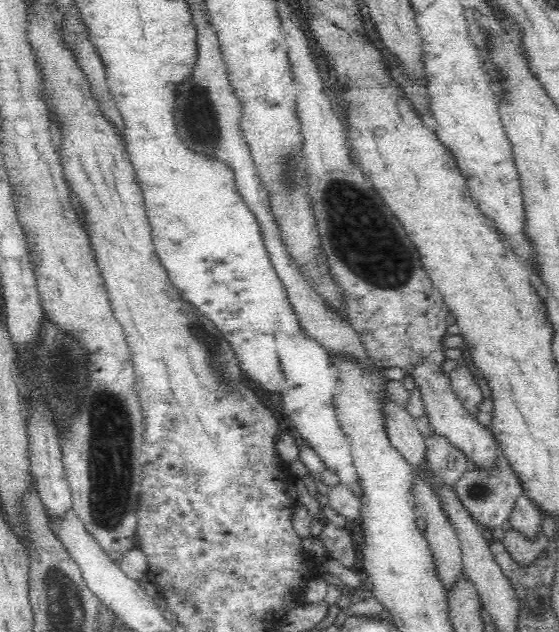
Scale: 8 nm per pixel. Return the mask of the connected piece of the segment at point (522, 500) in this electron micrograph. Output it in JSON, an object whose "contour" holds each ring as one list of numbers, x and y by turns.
{"contour":[[521,494,516,499,508,519,513,529,521,532,527,538,534,538,541,530,541,515,542,511,539,506,527,495]]}

